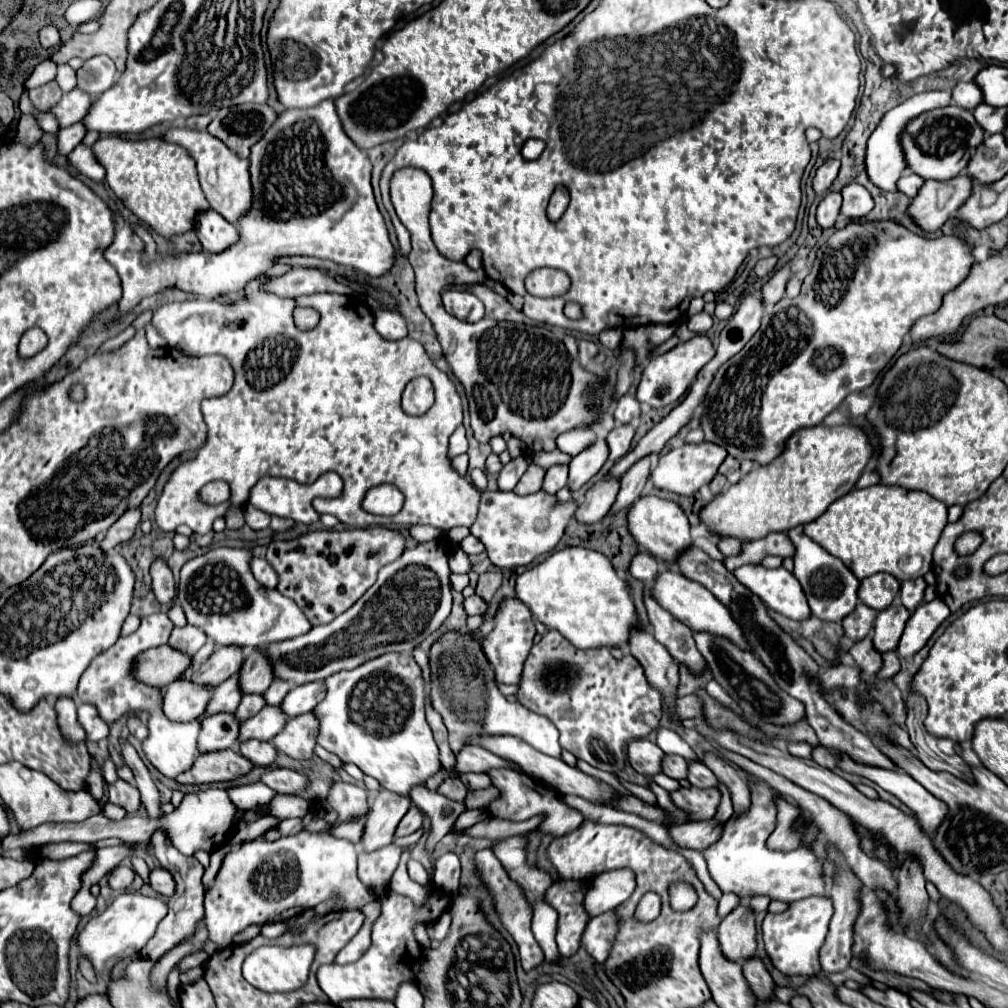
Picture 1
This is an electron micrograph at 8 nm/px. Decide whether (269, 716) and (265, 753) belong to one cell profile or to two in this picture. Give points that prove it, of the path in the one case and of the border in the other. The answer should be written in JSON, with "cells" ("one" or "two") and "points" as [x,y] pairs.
{"cells":"two","points":[[238,745],[245,743],[249,740],[272,742]]}

